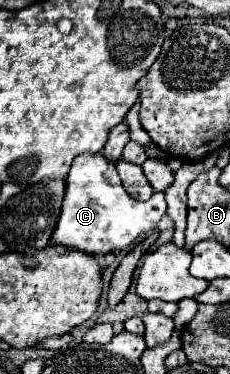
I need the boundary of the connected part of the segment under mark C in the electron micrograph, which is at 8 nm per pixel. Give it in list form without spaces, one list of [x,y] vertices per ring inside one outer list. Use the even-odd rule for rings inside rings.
[[[81,154],[73,160],[67,176],[67,192],[61,208],[59,224],[53,232],[53,244],[83,250],[91,256],[109,254],[113,248],[125,248],[141,242],[147,232],[155,230],[167,210],[163,194],[151,196],[147,202],[133,200],[115,170],[115,162],[103,154]]]

